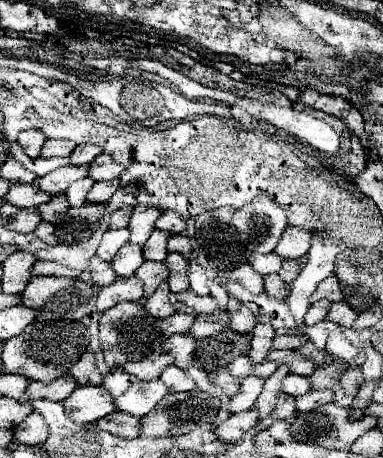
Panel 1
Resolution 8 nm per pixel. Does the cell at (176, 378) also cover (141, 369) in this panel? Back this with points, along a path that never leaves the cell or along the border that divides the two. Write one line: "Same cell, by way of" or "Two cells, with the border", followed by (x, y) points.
Two cells, with the border (160, 378), (161, 374), (164, 372), (164, 369), (167, 369), (170, 365), (174, 364)

